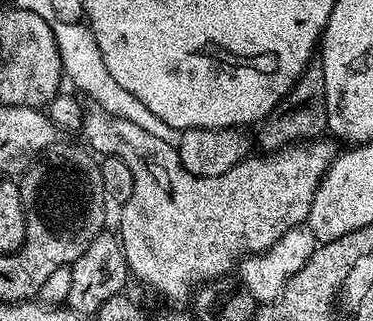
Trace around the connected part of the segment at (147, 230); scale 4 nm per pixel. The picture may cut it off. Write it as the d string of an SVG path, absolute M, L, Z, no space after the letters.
M98 105L92 108L84 114L81 128L81 135L87 138L86 146L100 156L112 155L125 161L133 173L133 197L118 208L117 234L123 242L128 272L157 294L164 295L171 305L183 305L192 298L193 289L230 276L230 271L232 274L244 257L269 250L285 233L306 224L315 190L337 154L334 142L308 141L243 159L229 173L221 173L221 177L193 177L181 165L176 144L153 137L141 125L133 125L133 121L113 111L105 111Z

